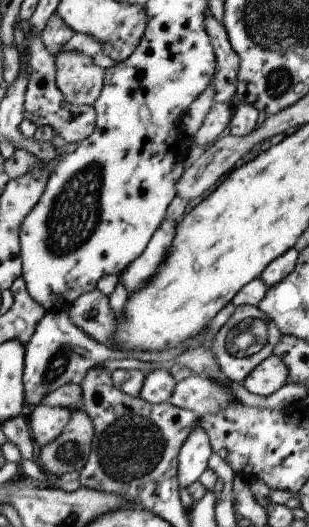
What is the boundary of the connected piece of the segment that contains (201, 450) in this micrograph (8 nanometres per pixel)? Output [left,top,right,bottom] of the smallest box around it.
[179,419,214,489]

